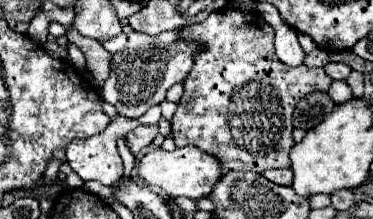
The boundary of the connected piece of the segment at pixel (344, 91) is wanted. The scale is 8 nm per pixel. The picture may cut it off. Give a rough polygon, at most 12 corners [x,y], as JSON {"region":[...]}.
{"region":[[332,81],[328,95],[338,105],[352,99],[346,81]]}

